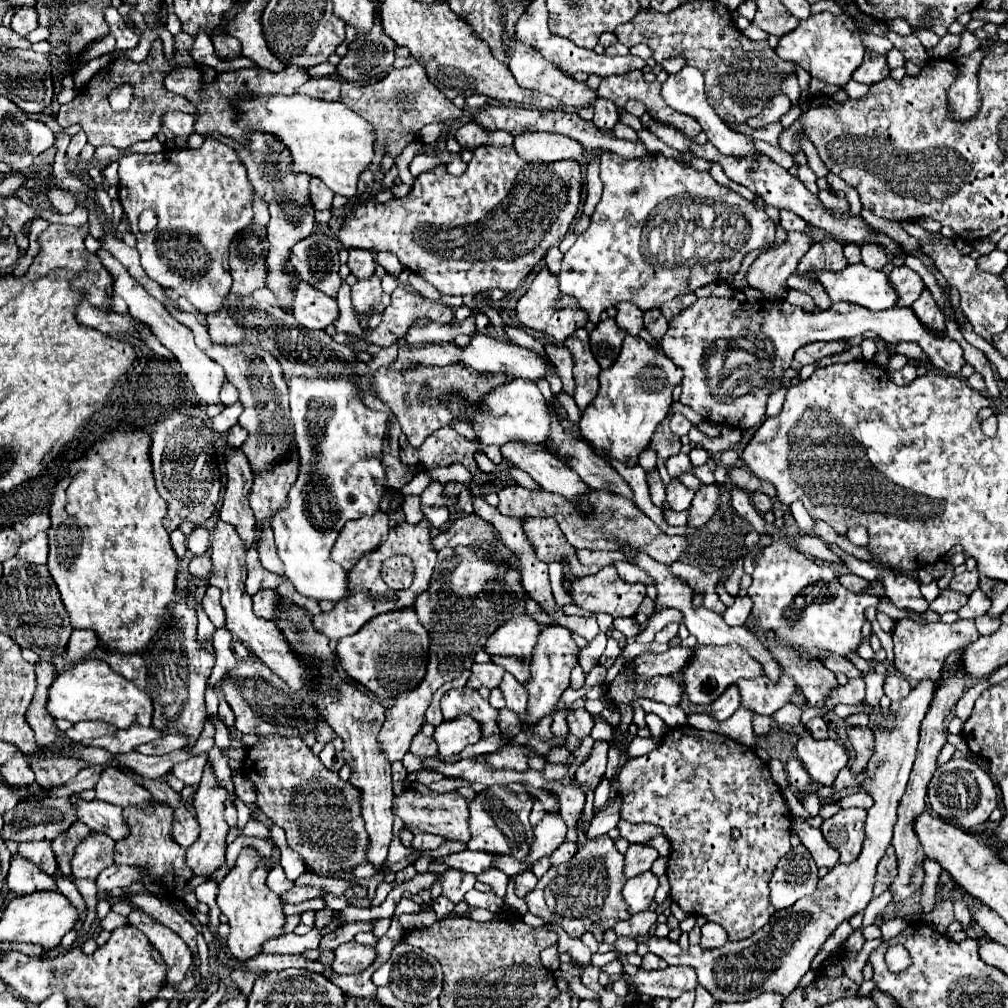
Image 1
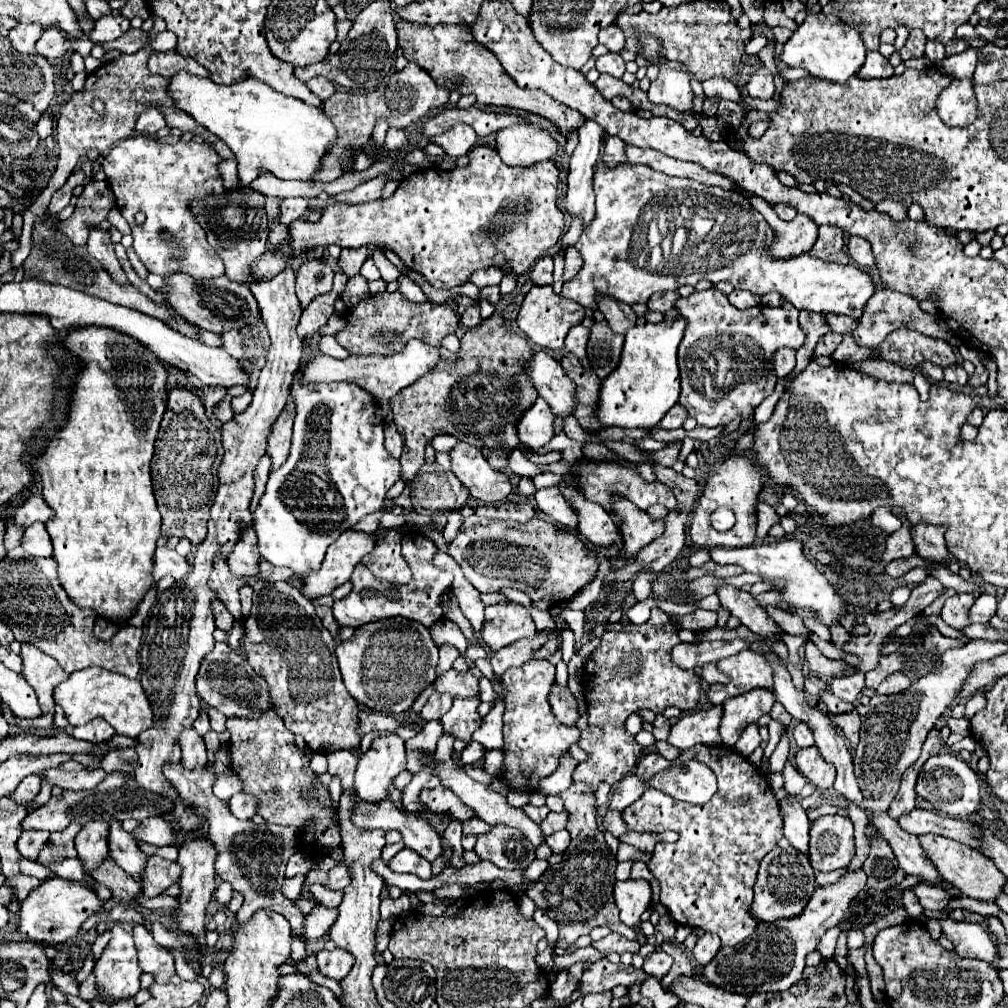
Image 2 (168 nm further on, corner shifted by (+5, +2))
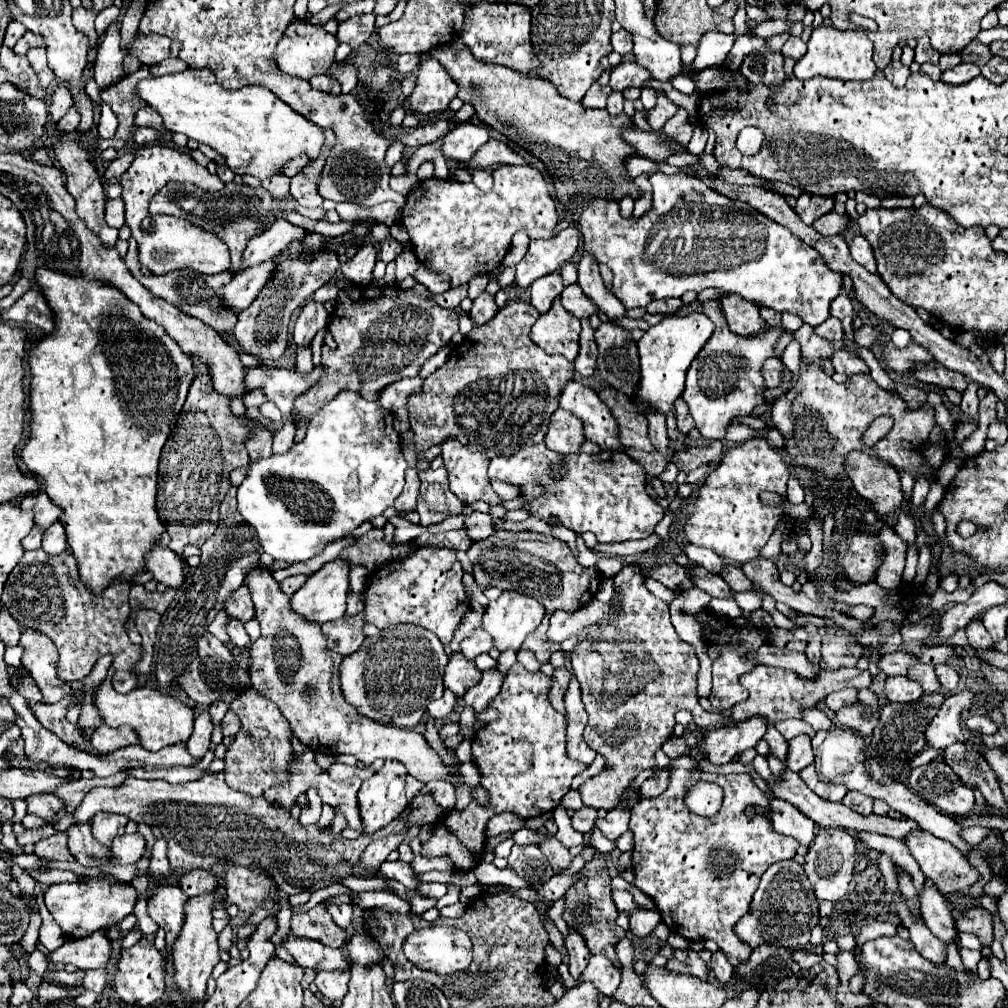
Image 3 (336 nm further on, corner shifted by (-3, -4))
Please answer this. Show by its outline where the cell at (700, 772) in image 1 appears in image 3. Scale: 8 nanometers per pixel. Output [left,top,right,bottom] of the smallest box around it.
[632,756,798,960]

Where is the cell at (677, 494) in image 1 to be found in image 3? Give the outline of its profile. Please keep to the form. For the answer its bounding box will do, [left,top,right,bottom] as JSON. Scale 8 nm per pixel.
[490,444,664,542]

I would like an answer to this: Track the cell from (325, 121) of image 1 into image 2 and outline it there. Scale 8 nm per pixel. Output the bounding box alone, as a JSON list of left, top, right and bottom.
[166,70,336,186]

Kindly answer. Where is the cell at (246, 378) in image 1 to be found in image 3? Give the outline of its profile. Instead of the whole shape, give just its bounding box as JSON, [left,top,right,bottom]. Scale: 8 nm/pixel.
[234,238,340,356]

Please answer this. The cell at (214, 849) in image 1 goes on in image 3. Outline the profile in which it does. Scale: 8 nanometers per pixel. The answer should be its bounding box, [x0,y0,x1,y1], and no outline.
[172,890,220,1002]

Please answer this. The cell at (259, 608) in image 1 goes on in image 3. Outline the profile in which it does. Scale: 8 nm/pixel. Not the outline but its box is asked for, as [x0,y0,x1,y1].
[226,586,254,622]

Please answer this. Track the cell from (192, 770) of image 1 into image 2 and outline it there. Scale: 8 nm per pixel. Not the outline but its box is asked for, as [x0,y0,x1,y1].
[180,728,206,770]

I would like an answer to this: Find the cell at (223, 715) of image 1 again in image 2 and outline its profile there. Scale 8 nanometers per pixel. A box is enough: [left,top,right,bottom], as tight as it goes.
[208,708,226,732]

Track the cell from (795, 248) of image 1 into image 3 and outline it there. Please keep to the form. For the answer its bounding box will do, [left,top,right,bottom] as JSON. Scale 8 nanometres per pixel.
[812,210,846,234]

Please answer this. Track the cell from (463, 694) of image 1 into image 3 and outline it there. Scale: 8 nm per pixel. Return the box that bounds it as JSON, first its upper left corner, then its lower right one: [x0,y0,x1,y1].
[444,654,482,698]

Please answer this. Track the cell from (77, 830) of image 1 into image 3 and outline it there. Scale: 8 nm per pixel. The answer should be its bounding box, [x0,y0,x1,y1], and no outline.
[34,832,76,862]

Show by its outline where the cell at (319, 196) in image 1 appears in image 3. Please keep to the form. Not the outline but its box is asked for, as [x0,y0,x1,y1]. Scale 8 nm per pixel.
[244,218,306,268]

